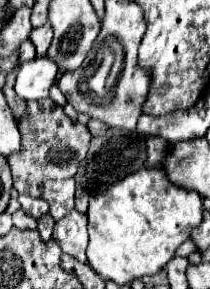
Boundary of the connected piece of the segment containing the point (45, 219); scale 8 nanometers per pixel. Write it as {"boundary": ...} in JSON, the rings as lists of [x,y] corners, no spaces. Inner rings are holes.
{"boundary":[[[43,215],[43,217],[39,219],[37,231],[39,231],[39,235],[41,235],[41,239],[43,239],[43,241],[49,241],[49,239],[51,239],[53,225],[55,225],[55,221],[53,221],[53,217],[51,217],[51,215]]]}

